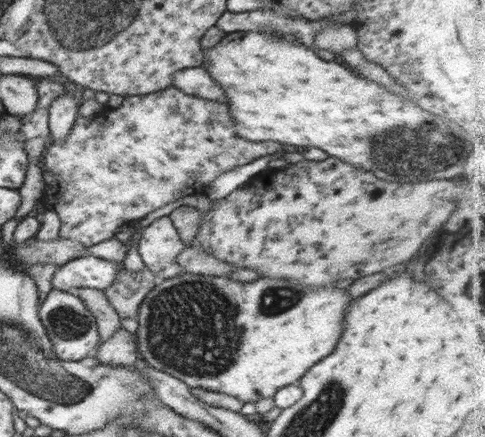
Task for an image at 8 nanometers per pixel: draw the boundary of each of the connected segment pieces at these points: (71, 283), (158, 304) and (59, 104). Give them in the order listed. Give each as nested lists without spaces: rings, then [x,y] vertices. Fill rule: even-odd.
[[[80,256],[58,268],[52,277],[52,289],[90,288],[104,291],[116,281],[119,266],[96,256]]]
[[[194,274],[179,275],[172,279],[164,279],[158,282],[146,298],[140,303],[137,310],[136,319],[138,330],[136,332],[138,352],[148,364],[155,369],[167,372],[170,376],[175,376],[178,380],[185,382],[194,388],[203,388],[212,392],[224,392],[230,396],[239,398],[242,402],[256,403],[260,398],[272,398],[275,392],[282,386],[296,383],[306,374],[314,364],[324,357],[328,357],[338,340],[345,321],[346,306],[350,304],[350,296],[344,290],[338,288],[318,288],[312,289],[302,284],[295,284],[284,279],[270,279],[260,277],[254,282],[237,282],[230,280],[227,276],[201,276]]]
[[[69,89],[55,98],[49,106],[49,142],[60,142],[69,135],[78,117],[79,106]]]

